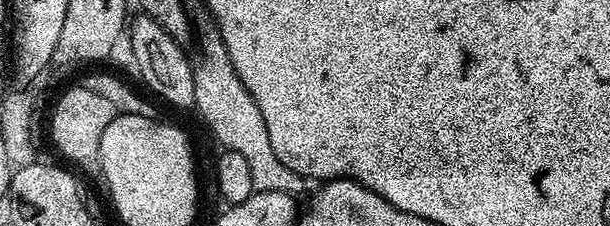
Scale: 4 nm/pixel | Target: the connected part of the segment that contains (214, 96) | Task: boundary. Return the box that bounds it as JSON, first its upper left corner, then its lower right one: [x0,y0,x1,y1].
[194,28,307,196]

